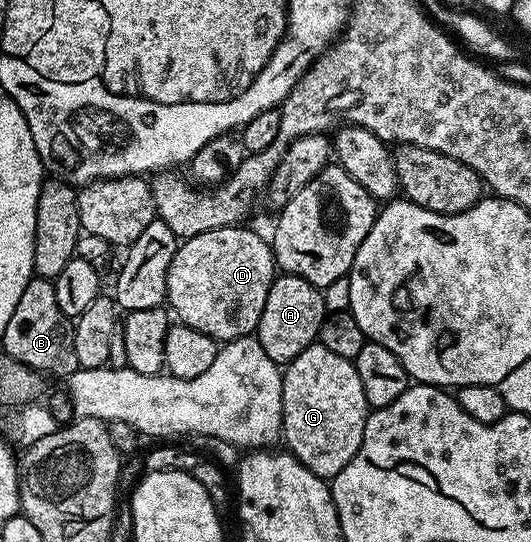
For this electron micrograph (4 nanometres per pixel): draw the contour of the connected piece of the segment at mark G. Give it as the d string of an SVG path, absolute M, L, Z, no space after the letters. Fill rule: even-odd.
M315 342L309 344L295 360L285 365L282 373L281 439L284 441L284 444L286 440L287 446L285 445L285 447L288 449L289 455L296 457L308 470L312 470L312 474L316 474L319 478L327 482L333 481L334 476L340 474L340 470L344 470L344 466L348 466L348 462L352 462L352 458L356 458L356 450L360 450L360 442L364 438L364 426L366 425L367 415L368 405L364 398L364 386L360 386L360 374L356 370L353 360L340 358L340 354L332 354L332 350L328 350L323 344Z

